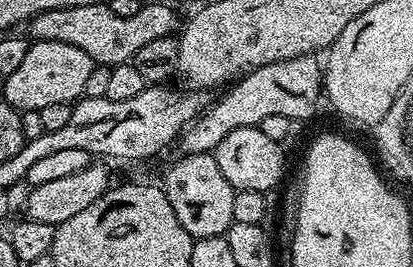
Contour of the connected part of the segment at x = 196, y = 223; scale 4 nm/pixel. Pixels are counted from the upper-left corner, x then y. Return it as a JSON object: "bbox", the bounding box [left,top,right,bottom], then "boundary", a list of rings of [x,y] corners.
{"bbox":[159,153,235,239],"boundary":[[[212,153],[184,156],[182,163],[177,163],[159,180],[159,186],[165,192],[167,201],[171,201],[171,209],[175,209],[175,217],[179,217],[179,225],[187,229],[194,239],[206,239],[216,235],[224,235],[233,223],[231,209],[235,202],[235,189],[219,173],[219,165]]]}

